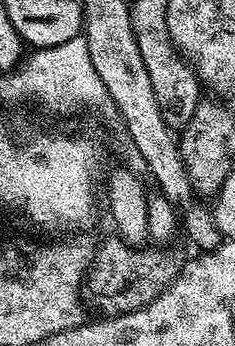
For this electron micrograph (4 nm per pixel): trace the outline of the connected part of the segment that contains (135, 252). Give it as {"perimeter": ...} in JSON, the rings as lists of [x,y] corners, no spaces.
{"perimeter":[[[119,235],[112,237],[104,245],[95,249],[92,267],[84,278],[83,291],[89,305],[97,308],[101,317],[130,314],[158,298],[178,278],[182,259],[172,246],[128,245]]]}

